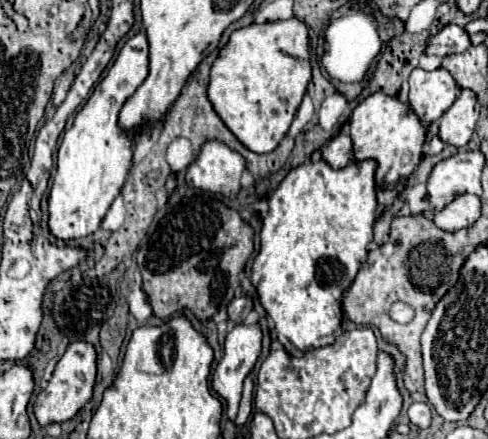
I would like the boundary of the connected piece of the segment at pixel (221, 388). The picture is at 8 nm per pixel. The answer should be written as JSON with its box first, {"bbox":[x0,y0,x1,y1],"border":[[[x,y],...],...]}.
{"bbox":[211,324,261,420],"border":[[[239,324],[239,326],[233,326],[233,330],[225,338],[223,358],[219,360],[219,364],[215,366],[215,372],[211,376],[211,386],[227,402],[227,414],[229,414],[231,420],[235,420],[235,416],[237,416],[243,382],[249,376],[249,372],[253,370],[259,354],[261,354],[261,328],[259,328],[259,324],[251,324],[251,326]]]}

